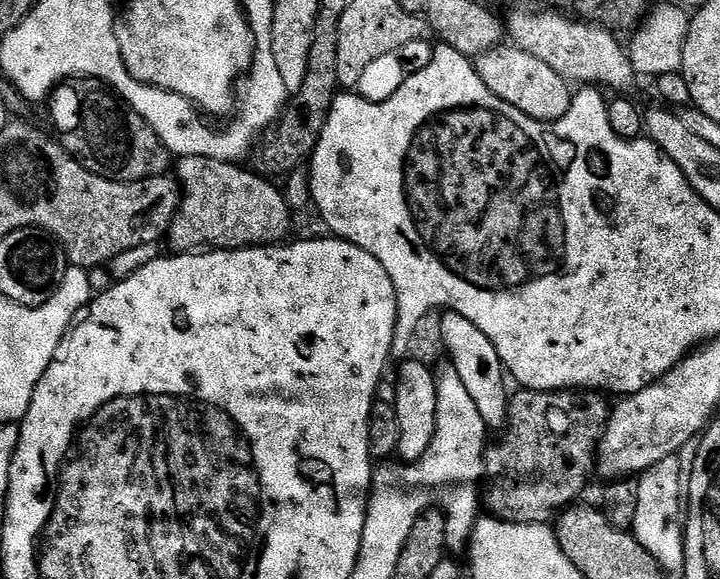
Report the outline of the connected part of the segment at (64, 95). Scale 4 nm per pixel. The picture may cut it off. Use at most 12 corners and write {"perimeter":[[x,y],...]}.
{"perimeter":[[69,78],[46,107],[60,145],[107,180],[174,157],[103,80]]}

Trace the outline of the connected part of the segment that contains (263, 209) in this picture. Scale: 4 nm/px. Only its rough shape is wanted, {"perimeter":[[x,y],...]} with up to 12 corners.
{"perimeter":[[182,156],[176,254],[289,239],[271,179]]}

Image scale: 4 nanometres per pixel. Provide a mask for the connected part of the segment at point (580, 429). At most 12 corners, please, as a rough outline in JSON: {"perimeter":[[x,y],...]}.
{"perimeter":[[520,390],[486,508],[551,525],[583,497],[610,404]]}

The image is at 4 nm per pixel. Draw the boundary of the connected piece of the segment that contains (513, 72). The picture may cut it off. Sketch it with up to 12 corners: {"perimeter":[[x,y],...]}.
{"perimeter":[[515,46],[475,61],[502,102],[551,122],[570,110],[569,81]]}

